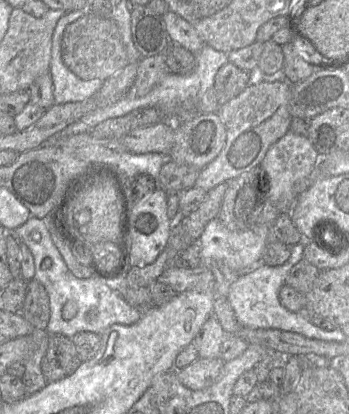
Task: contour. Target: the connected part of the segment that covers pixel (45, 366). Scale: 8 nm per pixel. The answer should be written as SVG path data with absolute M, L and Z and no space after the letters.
M50 335L48 348L41 361L42 373L47 383L71 375L82 362L72 338Z

